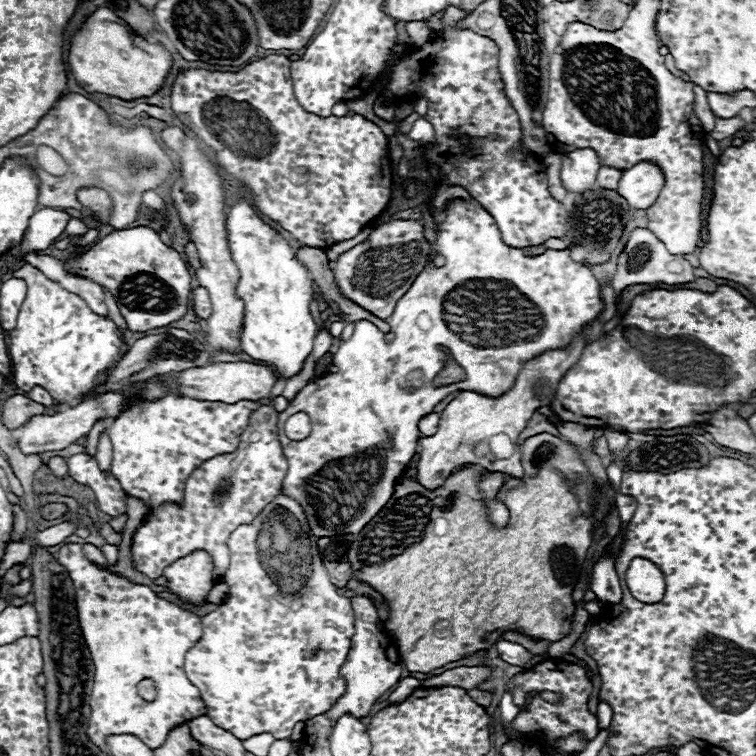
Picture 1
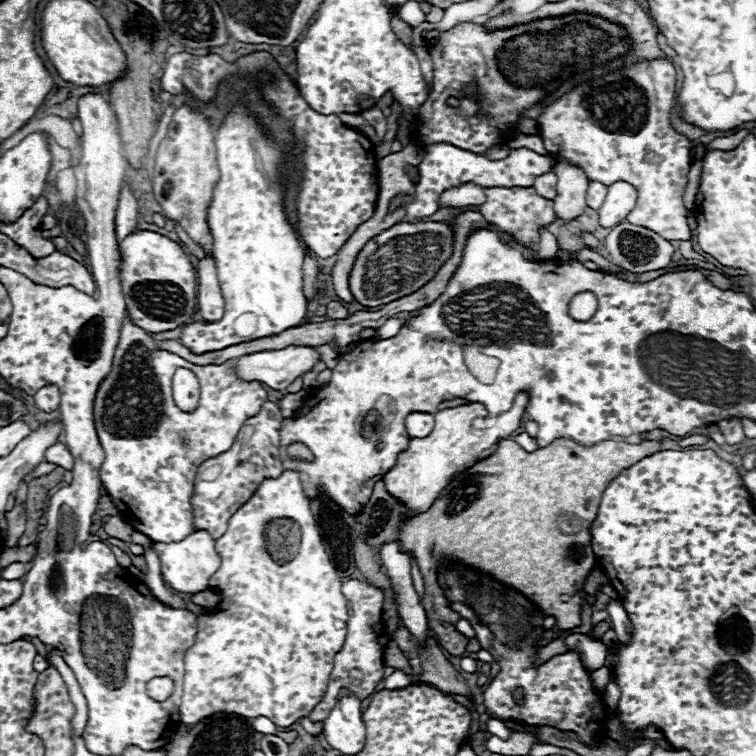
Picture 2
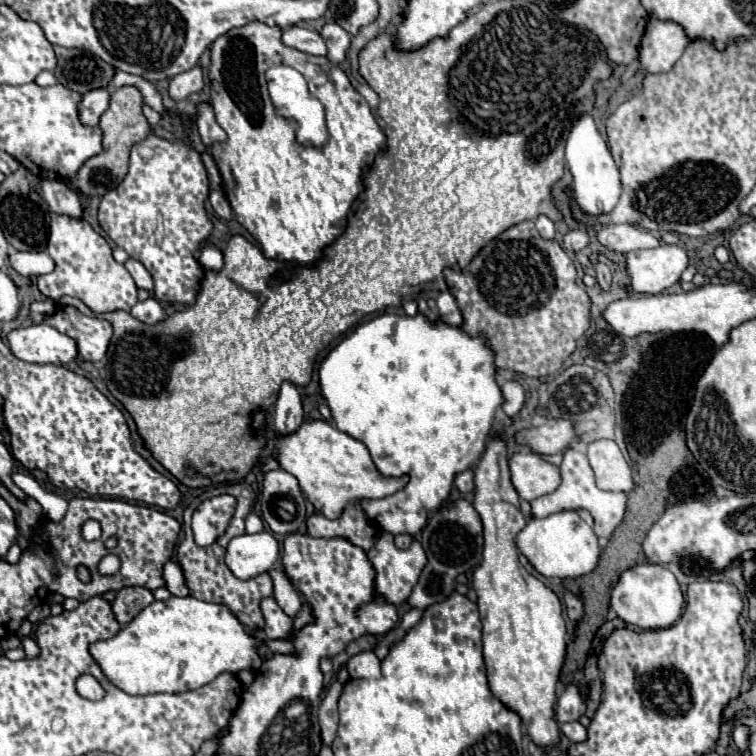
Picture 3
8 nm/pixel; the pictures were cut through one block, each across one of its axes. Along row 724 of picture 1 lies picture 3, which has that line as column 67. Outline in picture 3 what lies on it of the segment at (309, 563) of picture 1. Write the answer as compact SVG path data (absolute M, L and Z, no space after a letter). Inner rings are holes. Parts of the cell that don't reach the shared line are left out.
M50 214L48 254L54 258L56 270L46 276L38 276L36 280L36 286L44 296L52 300L58 300L64 294L76 296L98 314L112 310L130 310L138 302L138 290L132 282L132 276L112 258L108 242L96 234L86 220Z

